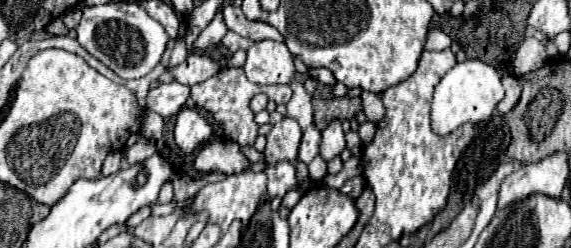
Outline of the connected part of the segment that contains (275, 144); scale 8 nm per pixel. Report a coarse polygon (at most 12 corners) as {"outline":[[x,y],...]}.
{"outline":[[285,117],[267,133],[265,161],[291,161],[301,179],[307,167],[297,161],[301,127]]}

